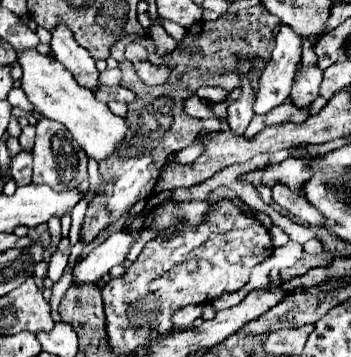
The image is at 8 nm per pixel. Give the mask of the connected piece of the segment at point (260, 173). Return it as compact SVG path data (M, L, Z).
M310 156L308 158L286 158L284 162L270 166L266 170L256 170L252 174L246 176L246 180L258 188L260 184L266 184L268 188L272 188L276 182L286 184L290 190L294 190L296 194L302 192L302 184L312 176L312 168L310 168Z

